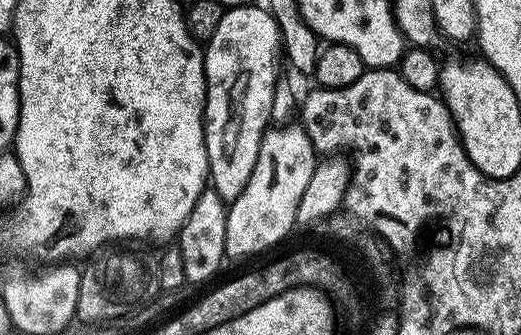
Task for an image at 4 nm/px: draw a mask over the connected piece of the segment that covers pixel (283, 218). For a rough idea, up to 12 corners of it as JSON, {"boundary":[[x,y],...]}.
{"boundary":[[299,123],[268,128],[227,209],[228,258],[296,228],[317,164]]}

